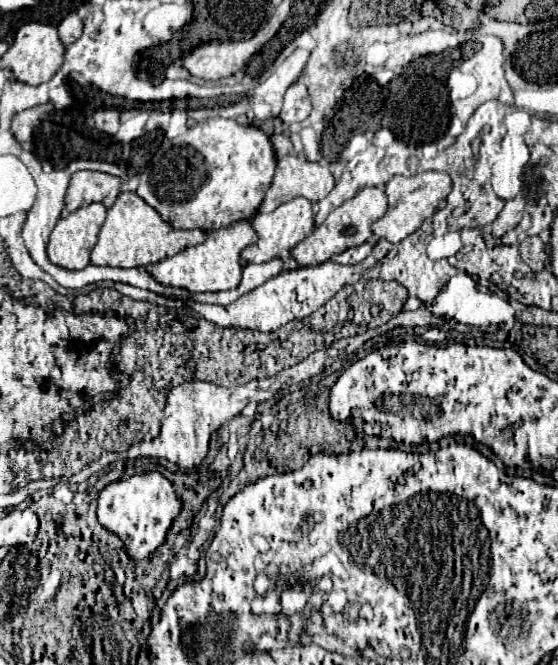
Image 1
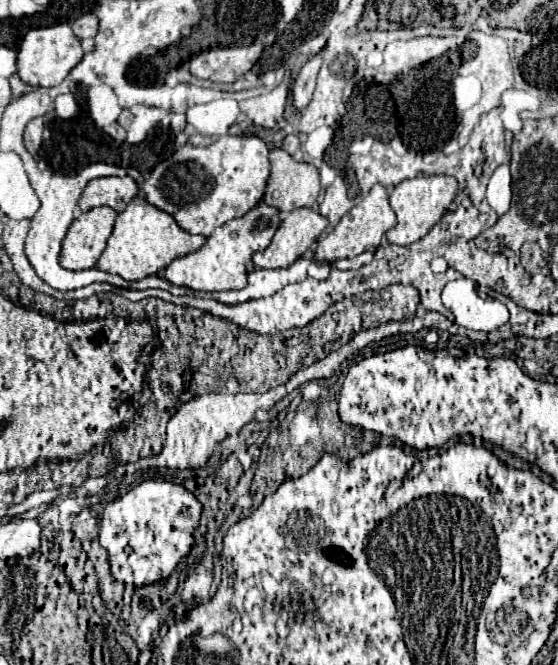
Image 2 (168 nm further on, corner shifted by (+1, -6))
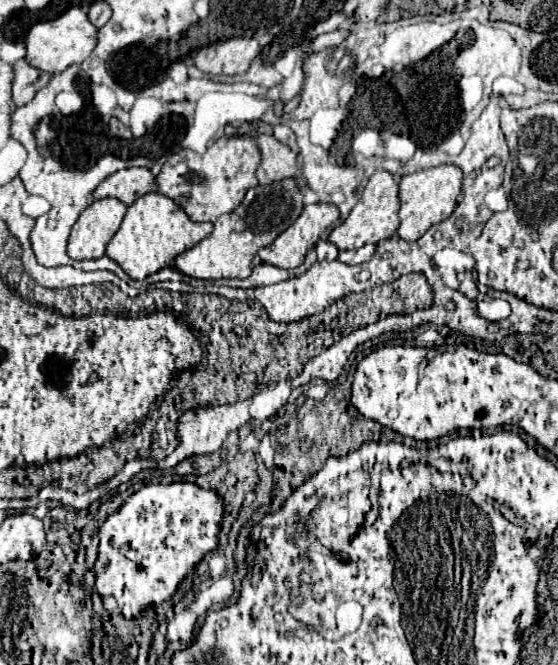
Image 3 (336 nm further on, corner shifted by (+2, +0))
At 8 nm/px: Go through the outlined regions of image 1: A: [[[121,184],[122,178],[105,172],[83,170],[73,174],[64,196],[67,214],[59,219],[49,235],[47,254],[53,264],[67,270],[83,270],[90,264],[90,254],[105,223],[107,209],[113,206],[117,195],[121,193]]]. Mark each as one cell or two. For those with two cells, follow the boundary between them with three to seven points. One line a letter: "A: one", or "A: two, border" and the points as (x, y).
A: two, border (108, 208), (100, 202), (94, 202), (67, 212)

